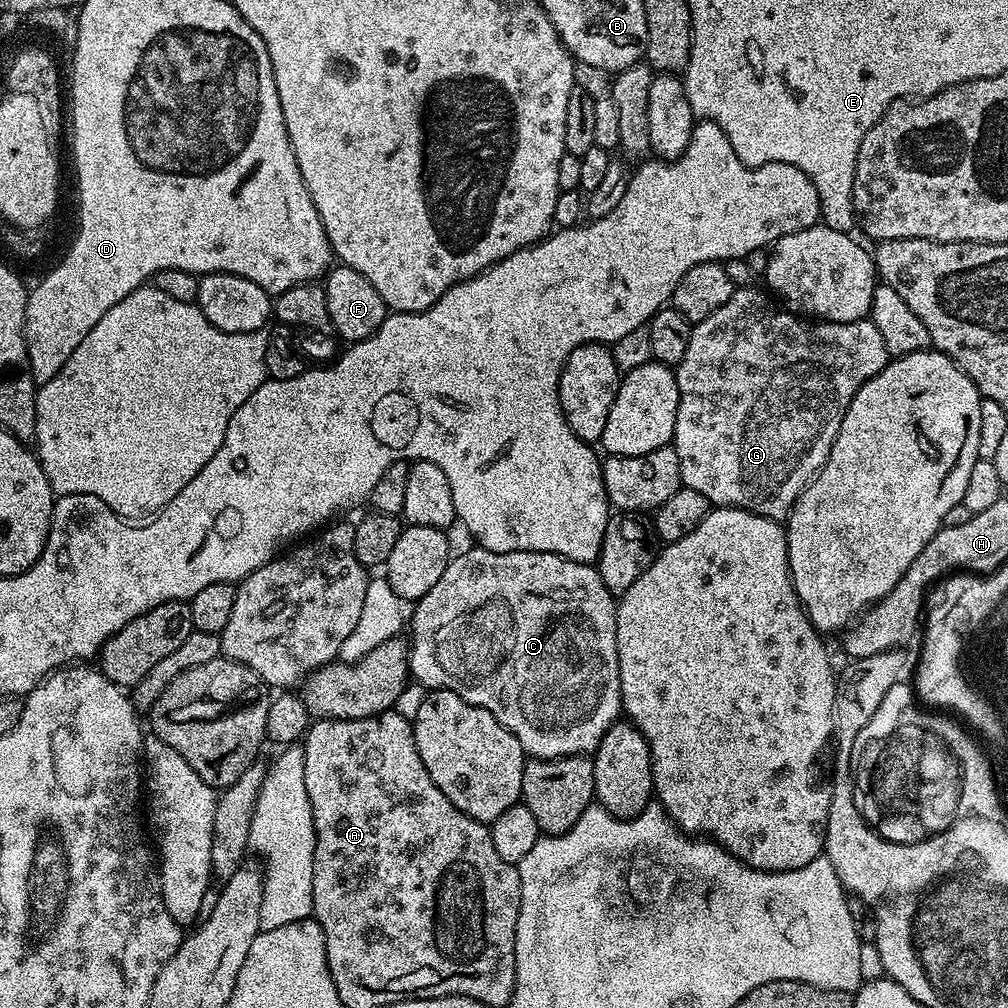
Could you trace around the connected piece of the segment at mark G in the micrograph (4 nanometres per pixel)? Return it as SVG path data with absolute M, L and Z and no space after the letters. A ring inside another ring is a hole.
M755 287L737 288L736 293L730 298L730 302L726 302L722 306L718 306L718 310L714 310L714 314L710 314L710 318L695 321L692 333L690 334L690 346L686 350L686 358L682 358L680 364L675 365L674 371L676 381L678 382L678 418L674 422L674 434L672 435L671 447L676 449L678 454L678 466L680 467L681 485L690 490L698 490L698 494L702 494L702 498L708 500L709 505L719 506L722 508L741 508L747 512L753 512L759 516L769 516L770 519L780 522L791 512L794 502L800 497L800 492L808 485L809 480L815 476L816 471L826 462L826 458L830 454L830 450L834 446L834 438L838 434L838 430L842 426L842 418L846 414L846 410L850 406L850 402L854 398L854 394L858 394L858 390L870 378L874 378L884 369L884 365L888 363L890 357L886 350L886 342L882 342L882 334L878 334L878 326L872 324L871 319L855 320L854 322L830 322L829 320L816 320L805 318L803 315L797 314L787 307L781 306L779 303L771 304L766 297L760 292L755 292Z

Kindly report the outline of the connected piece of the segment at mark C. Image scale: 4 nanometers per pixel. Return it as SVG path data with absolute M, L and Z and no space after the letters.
M472 546L469 552L464 552L461 556L453 555L448 561L442 578L438 578L438 582L431 590L426 590L426 594L422 599L415 601L413 608L416 609L410 612L412 636L410 635L410 647L408 650L411 679L415 683L417 680L418 683L425 684L425 689L435 690L437 688L445 688L454 694L458 694L466 702L470 702L474 706L482 706L486 710L490 710L490 714L494 714L494 718L498 718L498 722L502 722L502 726L506 726L506 730L510 730L510 734L514 734L514 738L518 738L518 742L523 746L525 753L529 757L537 760L557 760L563 756L588 756L595 753L596 748L606 734L606 730L610 730L610 726L621 719L622 716L622 705L620 703L620 667L618 666L618 642L616 641L616 606L617 601L614 599L612 592L606 590L599 571L592 564L574 562L573 560L566 559L564 556L550 554L549 552L495 552L494 550L486 550L479 546Z

